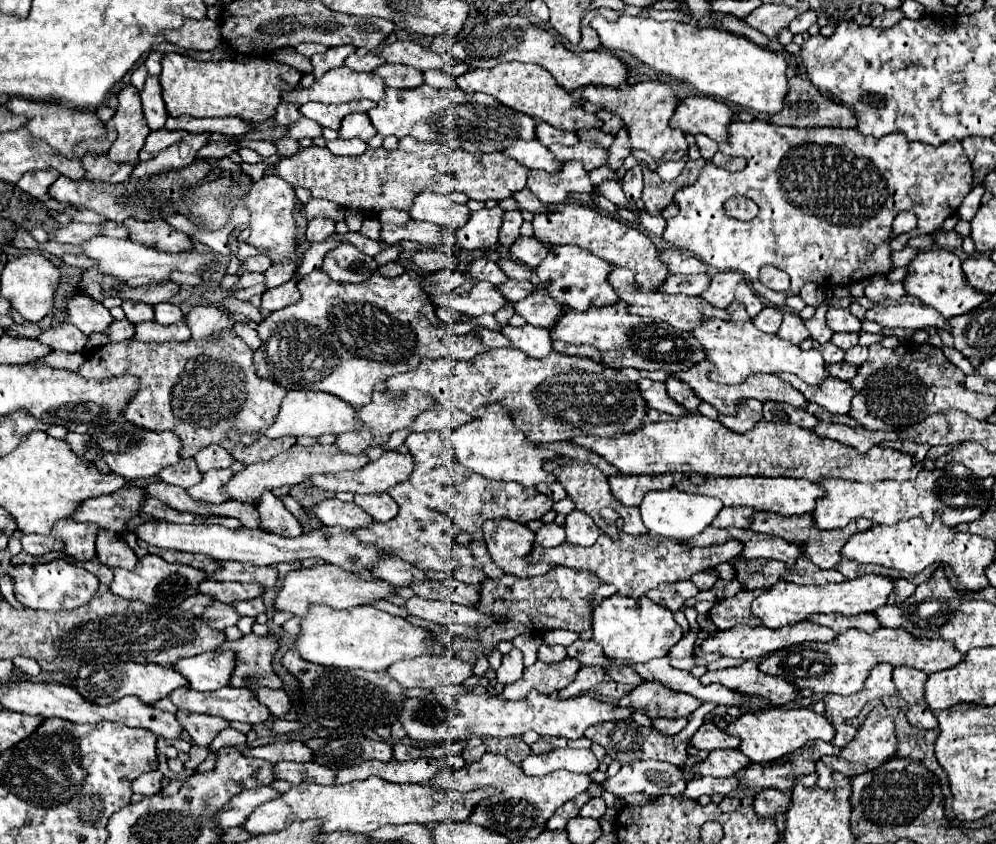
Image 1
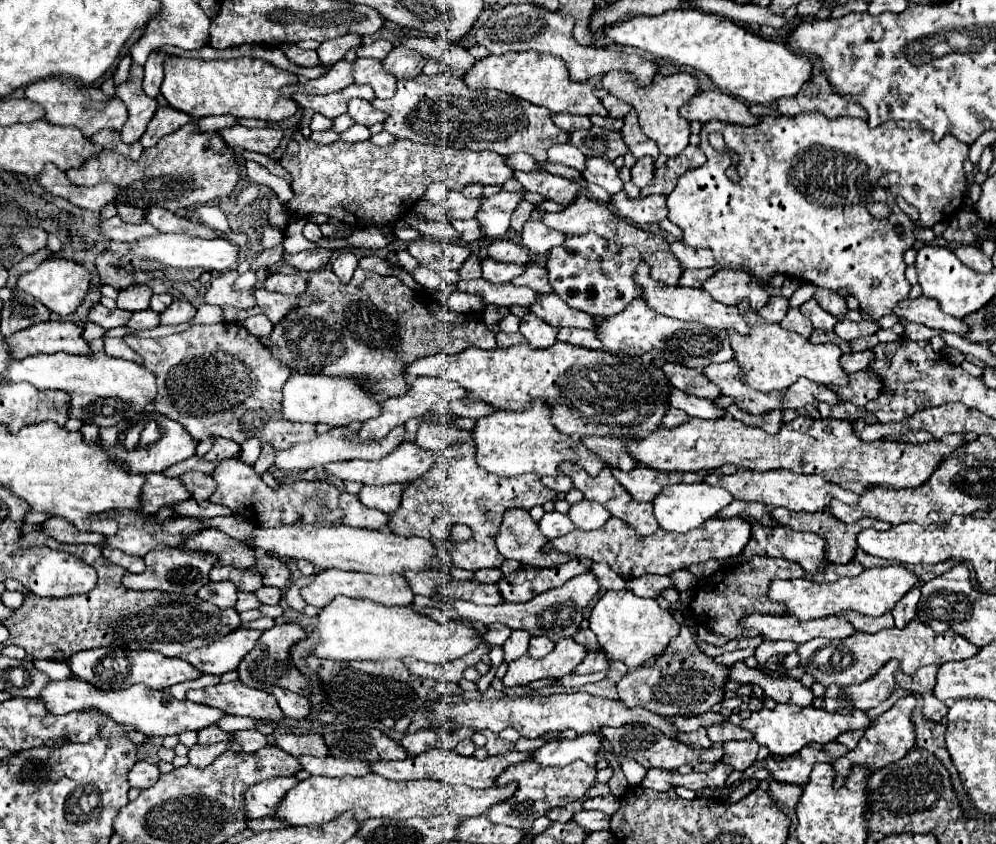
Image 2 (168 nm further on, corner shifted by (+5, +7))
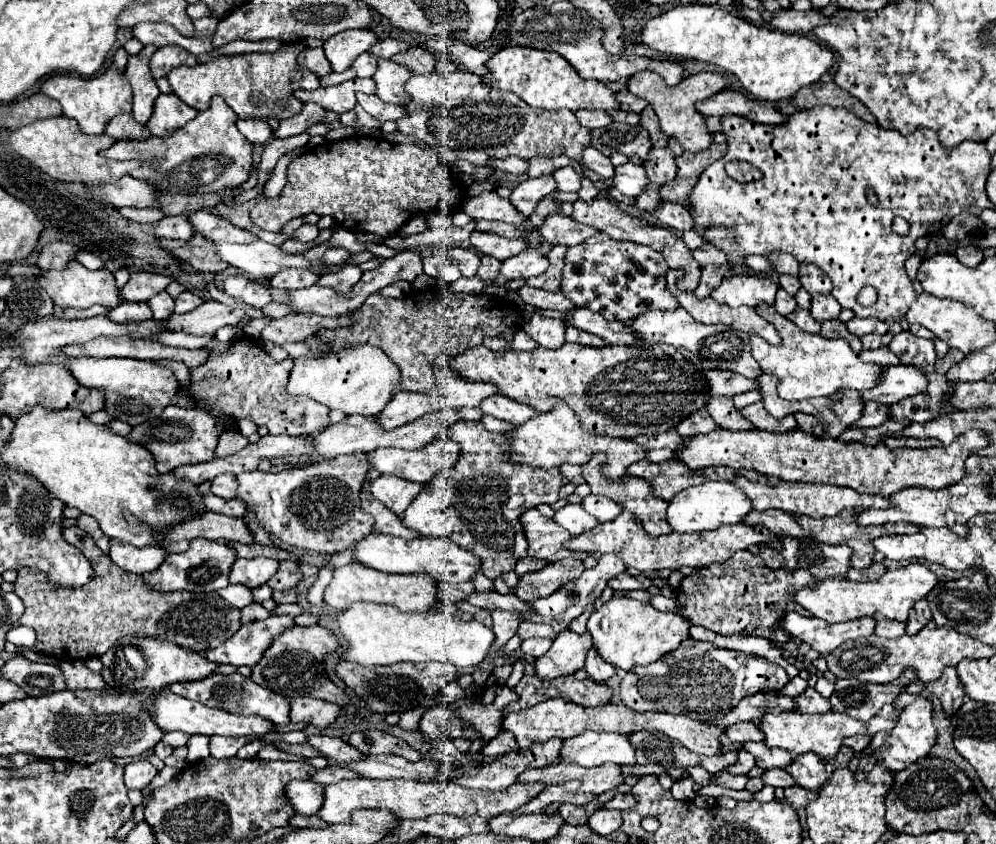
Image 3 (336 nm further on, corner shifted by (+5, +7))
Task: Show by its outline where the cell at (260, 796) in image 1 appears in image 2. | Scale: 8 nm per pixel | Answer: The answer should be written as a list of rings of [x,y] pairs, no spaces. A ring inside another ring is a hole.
[[[274,777],[266,779],[262,783],[256,783],[248,787],[244,799],[246,799],[246,817],[268,817],[274,813],[276,803],[298,783],[296,777]]]

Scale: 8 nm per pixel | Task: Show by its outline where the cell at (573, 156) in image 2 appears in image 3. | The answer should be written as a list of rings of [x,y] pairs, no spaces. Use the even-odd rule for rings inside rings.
[[[594,147],[584,149],[584,163],[586,163],[592,171],[600,173],[602,177],[614,177],[614,165],[610,163],[608,157],[604,157],[604,155],[602,155],[598,149],[594,149]]]

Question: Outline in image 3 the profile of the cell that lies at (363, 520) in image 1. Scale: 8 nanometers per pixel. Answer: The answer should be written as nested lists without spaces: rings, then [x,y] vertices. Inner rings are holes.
[[[368,489],[362,491],[360,499],[362,499],[362,509],[368,511],[370,515],[374,515],[374,519],[376,519],[374,527],[376,527],[378,533],[386,533],[386,535],[402,537],[402,539],[416,539],[418,537],[418,533],[410,531],[402,523],[402,519],[398,515],[394,515],[384,503],[378,503],[378,499],[374,499]]]

